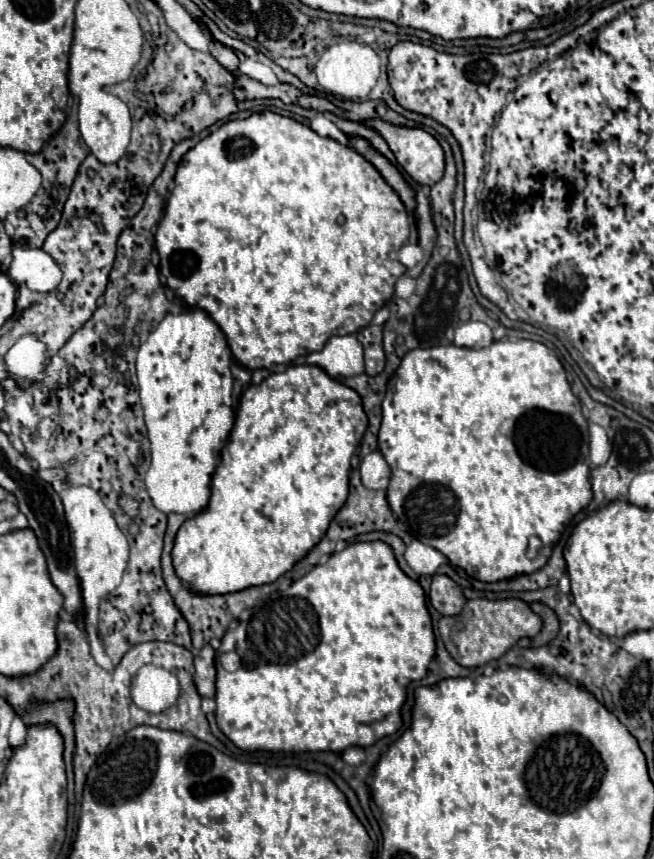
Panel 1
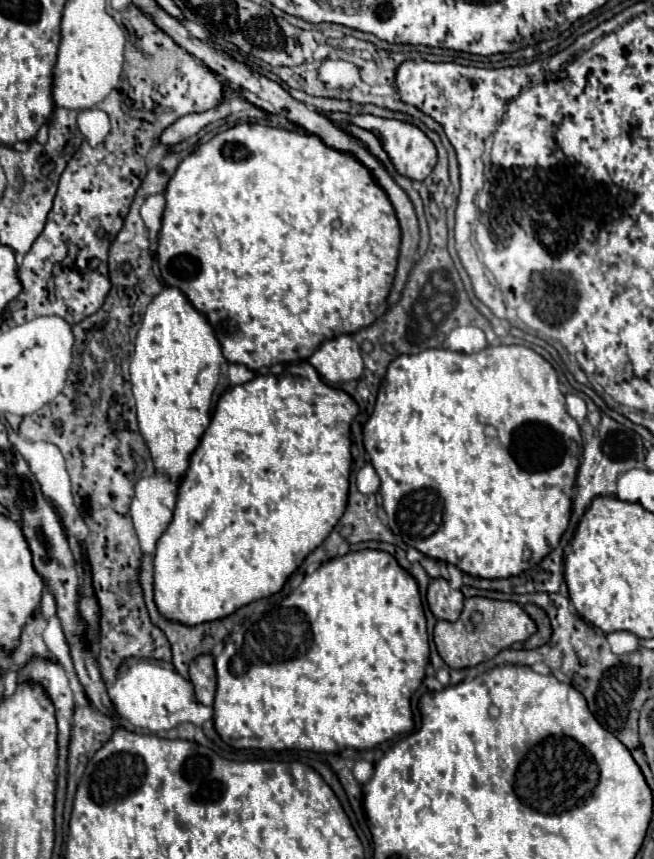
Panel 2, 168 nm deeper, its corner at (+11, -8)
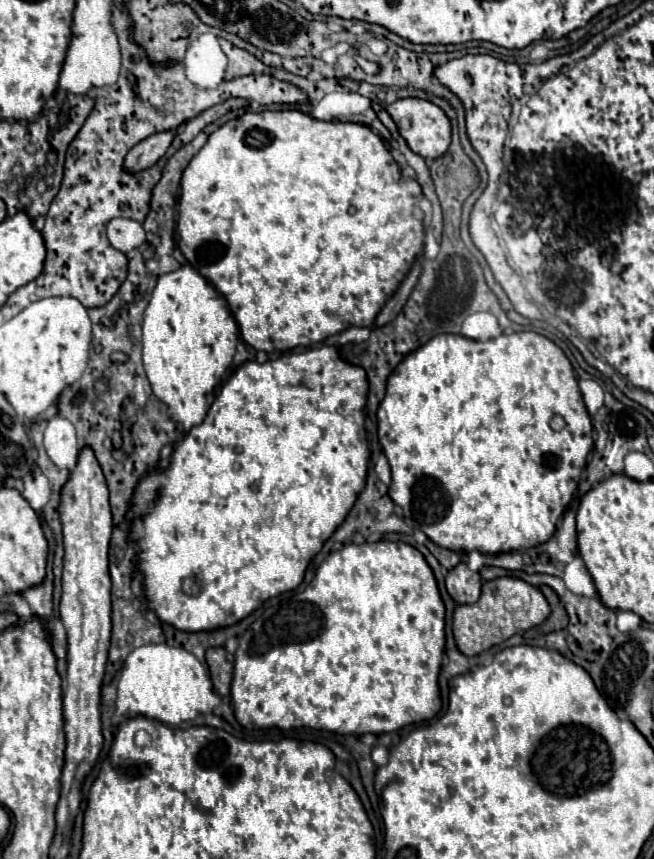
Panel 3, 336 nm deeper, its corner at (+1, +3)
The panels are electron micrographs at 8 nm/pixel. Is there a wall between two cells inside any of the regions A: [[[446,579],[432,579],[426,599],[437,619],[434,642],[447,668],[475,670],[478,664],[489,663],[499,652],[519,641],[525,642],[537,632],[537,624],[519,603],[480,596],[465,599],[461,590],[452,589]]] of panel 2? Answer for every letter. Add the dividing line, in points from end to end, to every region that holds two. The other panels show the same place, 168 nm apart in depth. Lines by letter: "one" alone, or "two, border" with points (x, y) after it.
A: two, border (466, 599), (463, 602), (460, 615), (454, 621), (437, 620)

